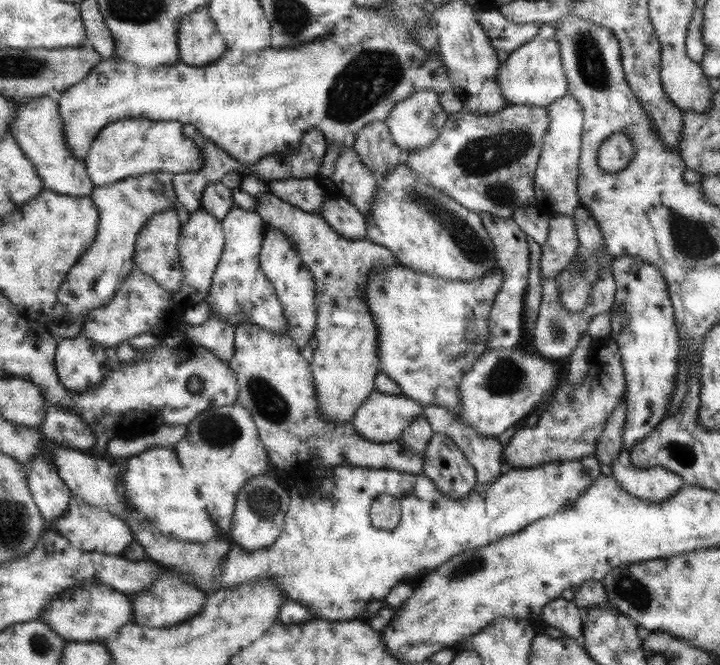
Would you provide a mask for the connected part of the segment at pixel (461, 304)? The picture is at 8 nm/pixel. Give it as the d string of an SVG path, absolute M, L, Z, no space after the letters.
M396 262L384 269L374 269L374 273L366 277L366 283L363 299L377 324L381 371L401 386L404 396L415 400L423 407L431 404L443 406L449 412L458 414L460 418L460 381L487 352L489 314L495 296L504 283L504 273L498 267L498 263L484 277L462 282L416 273Z

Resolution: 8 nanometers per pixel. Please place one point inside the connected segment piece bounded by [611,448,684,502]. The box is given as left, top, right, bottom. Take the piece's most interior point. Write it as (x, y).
(656, 484)

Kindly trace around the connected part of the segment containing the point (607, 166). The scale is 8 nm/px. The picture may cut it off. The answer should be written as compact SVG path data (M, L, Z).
M617 132L601 144L597 152L597 163L605 173L616 174L628 166L634 153L631 138L625 132Z

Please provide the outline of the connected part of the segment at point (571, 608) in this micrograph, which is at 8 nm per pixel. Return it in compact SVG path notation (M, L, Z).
M560 596L548 601L548 604L544 605L541 619L546 626L553 626L566 637L581 642L584 612L574 604L573 600L568 601Z

